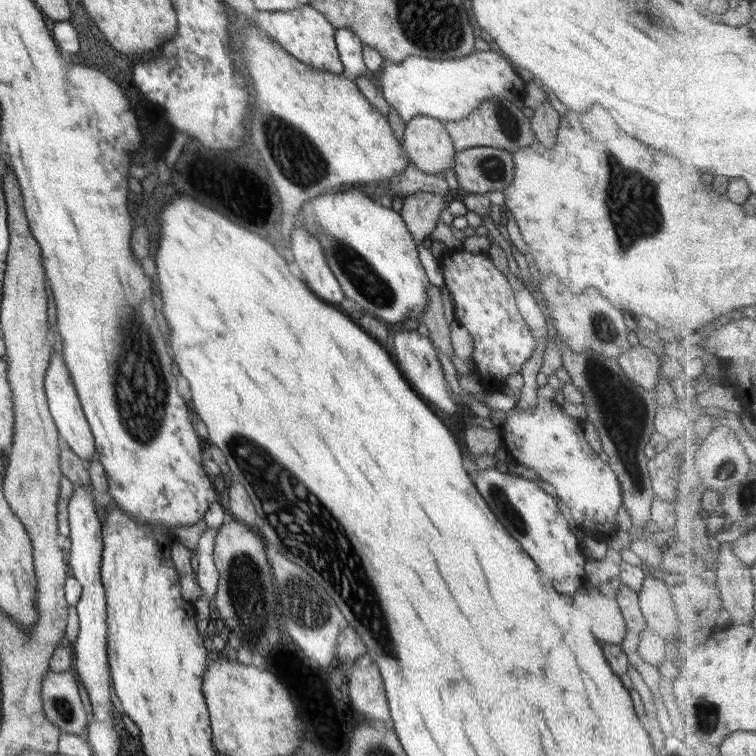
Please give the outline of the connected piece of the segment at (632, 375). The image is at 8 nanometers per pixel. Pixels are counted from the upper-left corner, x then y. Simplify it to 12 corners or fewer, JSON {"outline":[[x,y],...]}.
{"outline":[[638,344],[617,360],[626,377],[652,391],[661,386],[660,356]]}

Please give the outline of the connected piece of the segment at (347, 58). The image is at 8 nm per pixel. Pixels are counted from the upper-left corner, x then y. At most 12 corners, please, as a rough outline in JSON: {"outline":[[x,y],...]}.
{"outline":[[346,28],[335,29],[335,42],[352,81],[366,72],[364,44]]}

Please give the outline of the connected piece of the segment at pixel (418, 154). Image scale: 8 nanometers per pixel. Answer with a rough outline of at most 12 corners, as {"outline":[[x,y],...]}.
{"outline":[[418,115],[402,150],[422,172],[452,168],[455,145],[445,123]]}

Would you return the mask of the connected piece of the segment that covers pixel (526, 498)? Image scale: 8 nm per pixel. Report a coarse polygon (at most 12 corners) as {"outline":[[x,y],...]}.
{"outline":[[485,469],[494,516],[560,594],[584,582],[583,546],[536,481]]}

